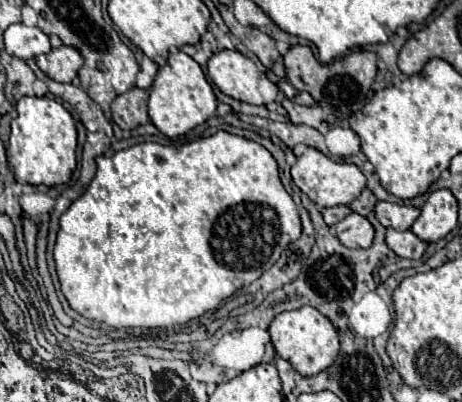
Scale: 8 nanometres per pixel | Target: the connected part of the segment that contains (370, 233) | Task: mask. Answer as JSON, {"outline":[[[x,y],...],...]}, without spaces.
{"outline":[[[351,213],[349,217],[345,217],[343,221],[339,221],[335,225],[337,229],[337,237],[343,245],[347,247],[371,247],[373,245],[373,237],[375,237],[375,229],[369,223],[369,219],[365,219],[359,213]]]}

